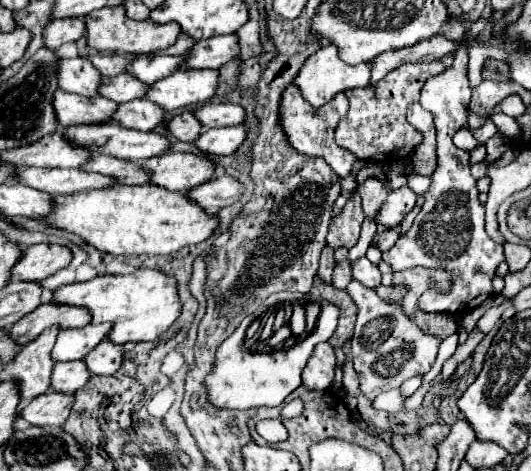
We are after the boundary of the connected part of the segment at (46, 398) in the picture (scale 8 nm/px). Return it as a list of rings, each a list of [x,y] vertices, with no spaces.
[[[48,391],[32,399],[20,411],[20,417],[24,417],[30,425],[36,425],[36,427],[50,427],[50,425],[62,427],[70,415],[72,403],[74,403],[72,395]]]

